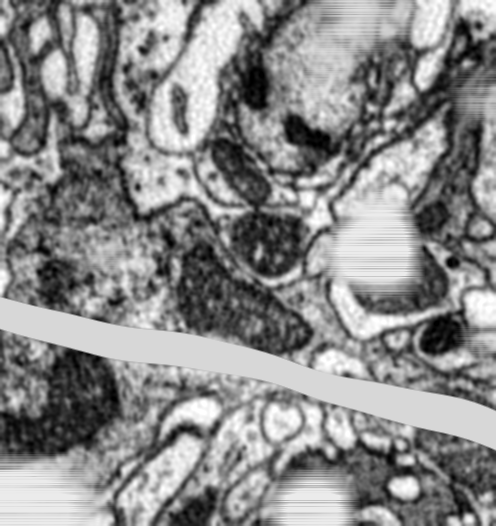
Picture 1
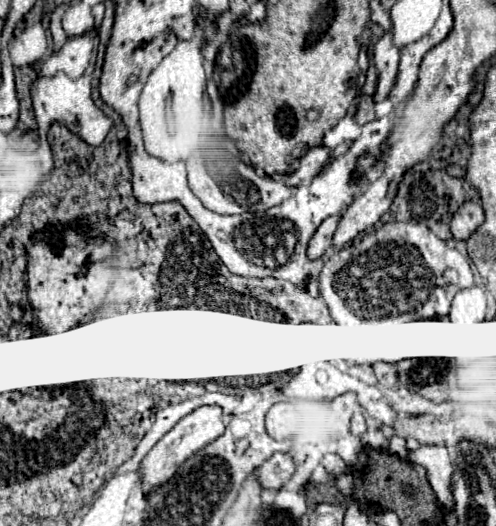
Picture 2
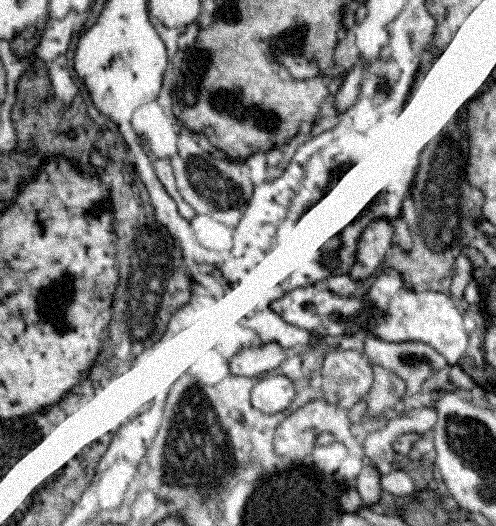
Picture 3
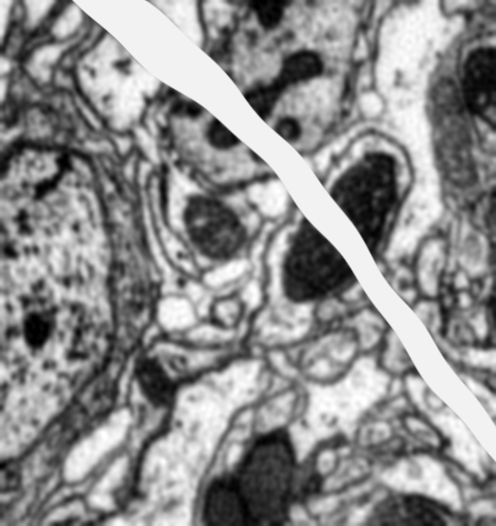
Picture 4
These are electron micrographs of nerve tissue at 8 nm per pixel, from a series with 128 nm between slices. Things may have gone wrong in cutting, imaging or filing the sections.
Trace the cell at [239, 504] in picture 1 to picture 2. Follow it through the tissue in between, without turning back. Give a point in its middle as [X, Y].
[277, 472]

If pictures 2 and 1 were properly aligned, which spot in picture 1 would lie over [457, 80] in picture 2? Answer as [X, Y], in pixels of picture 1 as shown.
[462, 98]

